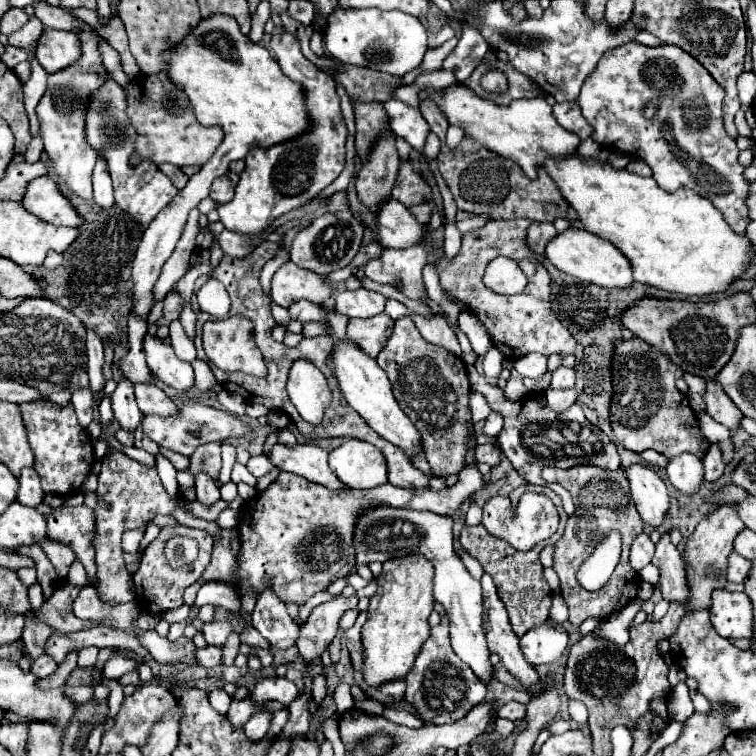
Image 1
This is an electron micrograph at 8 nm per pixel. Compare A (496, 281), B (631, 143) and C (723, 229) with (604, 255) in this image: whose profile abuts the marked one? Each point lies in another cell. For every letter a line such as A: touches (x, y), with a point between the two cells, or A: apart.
A: apart
B: apart
C: touches (616, 248)

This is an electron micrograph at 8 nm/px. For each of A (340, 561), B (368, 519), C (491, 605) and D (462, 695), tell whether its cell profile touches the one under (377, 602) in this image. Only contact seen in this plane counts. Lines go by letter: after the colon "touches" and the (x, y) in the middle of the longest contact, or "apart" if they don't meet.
A: apart
B: touches (425, 559)
C: apart
D: touches (418, 653)

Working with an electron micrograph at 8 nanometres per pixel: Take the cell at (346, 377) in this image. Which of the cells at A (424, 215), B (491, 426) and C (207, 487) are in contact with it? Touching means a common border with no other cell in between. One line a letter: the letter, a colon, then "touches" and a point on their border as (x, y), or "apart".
A: apart
B: apart
C: apart

